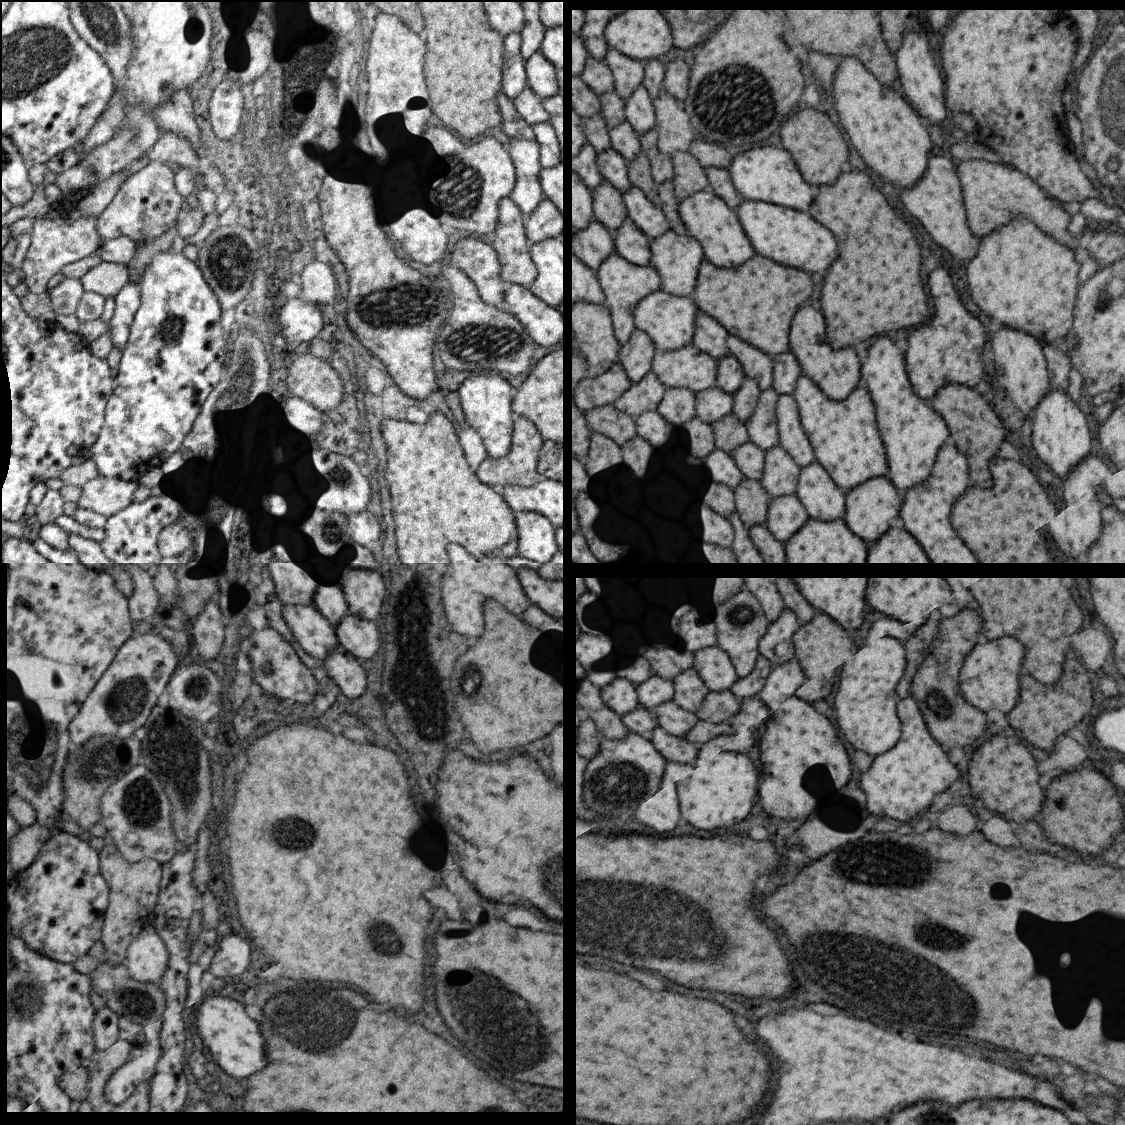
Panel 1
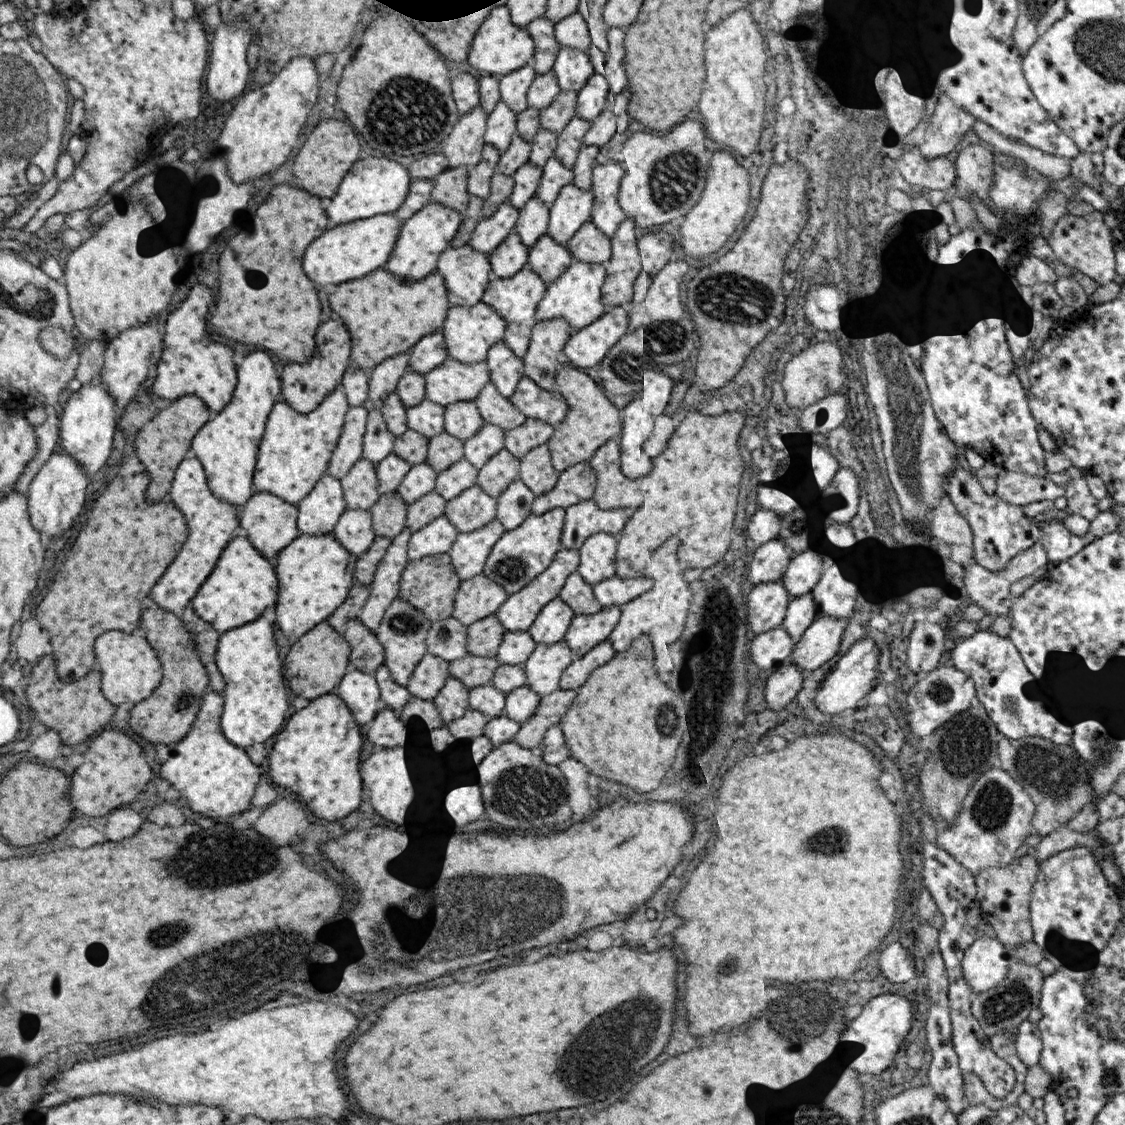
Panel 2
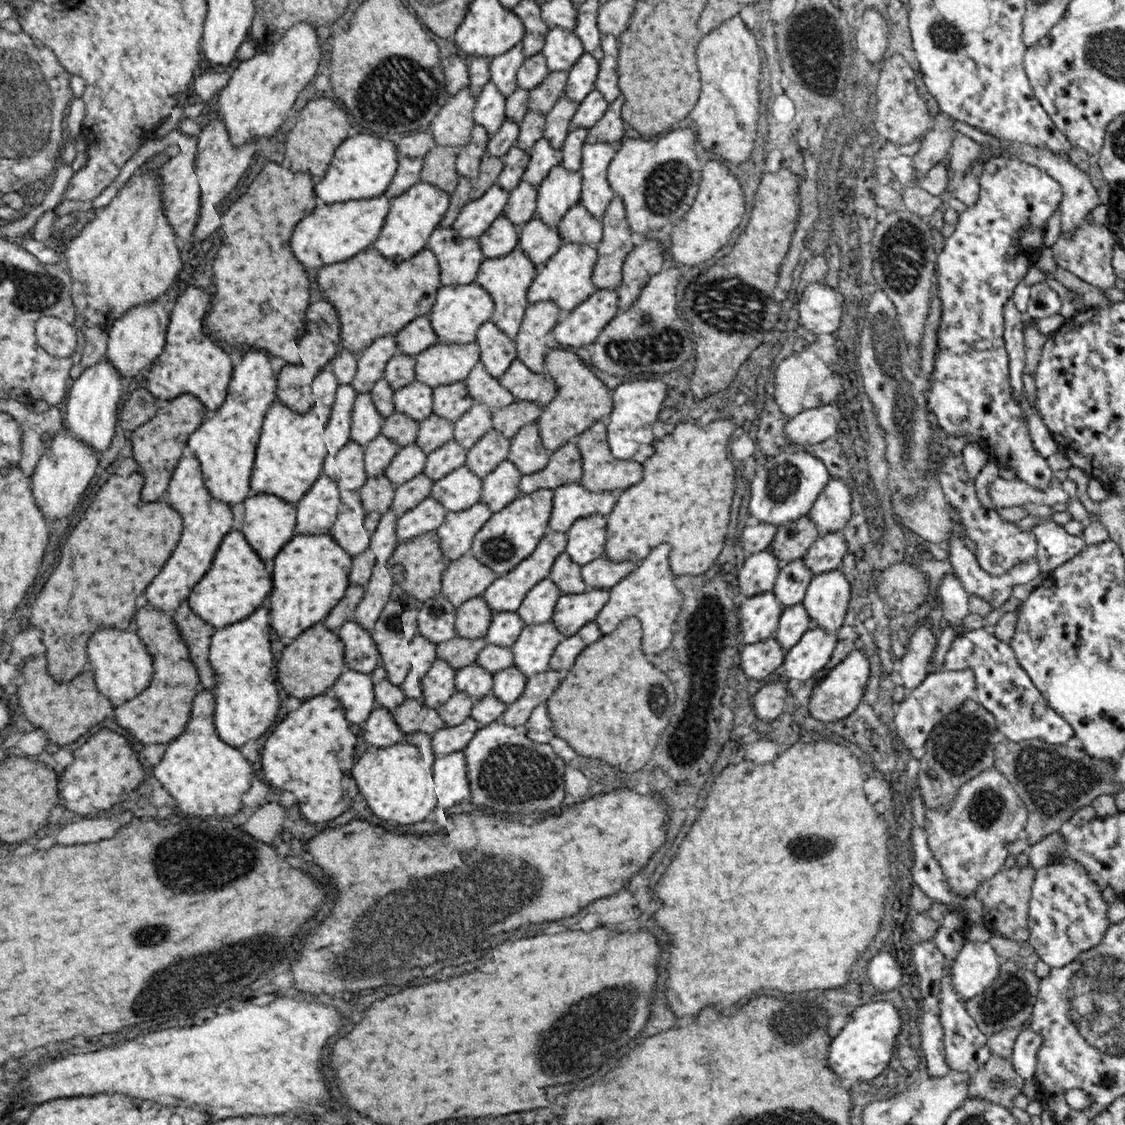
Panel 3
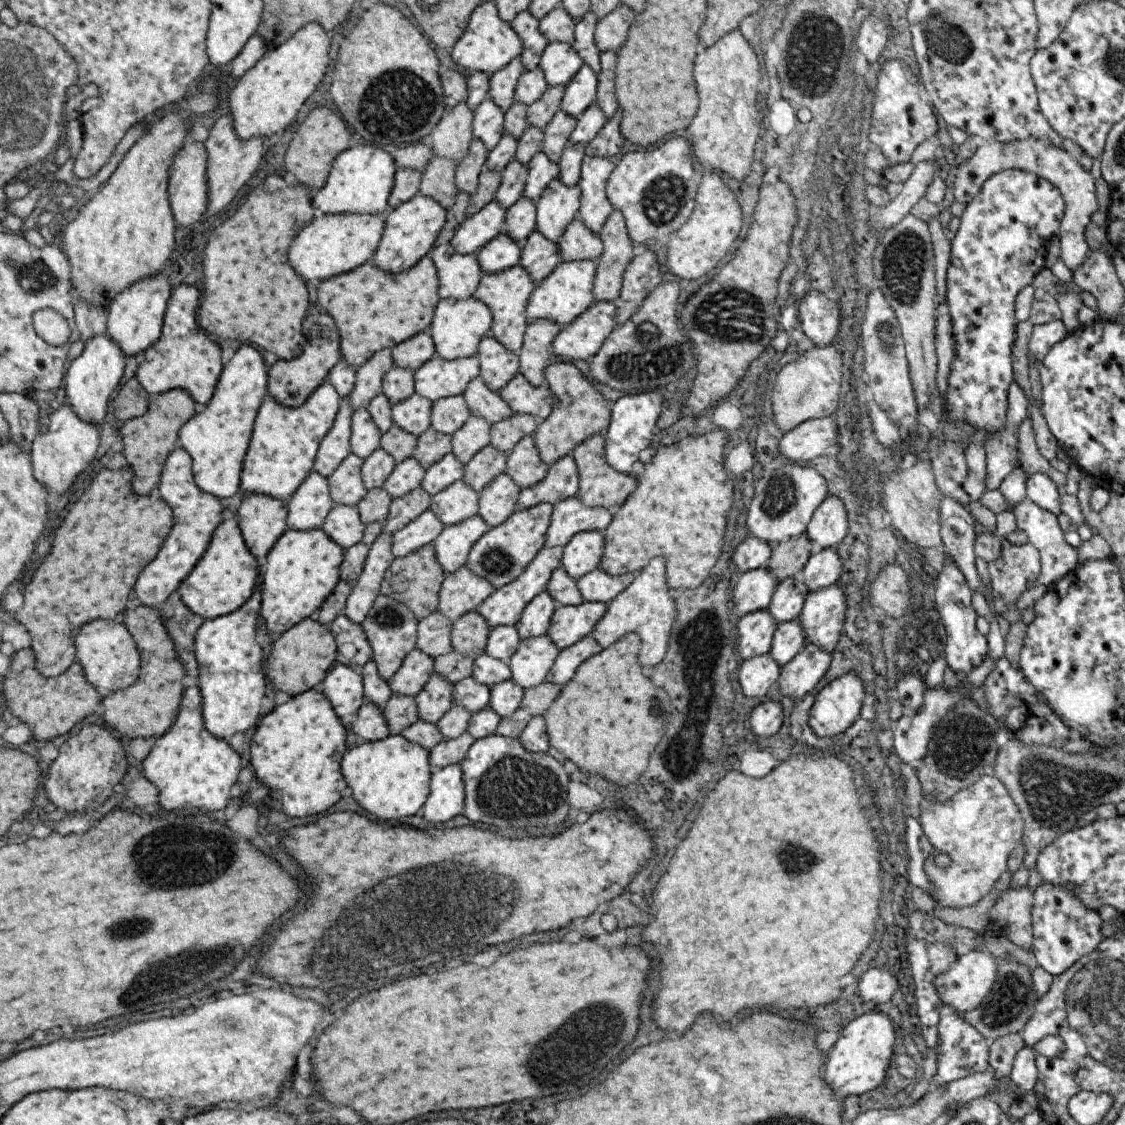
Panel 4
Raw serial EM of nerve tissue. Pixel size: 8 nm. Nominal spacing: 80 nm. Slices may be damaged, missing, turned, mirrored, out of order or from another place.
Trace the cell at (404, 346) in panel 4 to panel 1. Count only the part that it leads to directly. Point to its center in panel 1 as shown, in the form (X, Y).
(710, 337)

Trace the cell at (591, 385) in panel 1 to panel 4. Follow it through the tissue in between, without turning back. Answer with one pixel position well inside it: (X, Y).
(524, 399)

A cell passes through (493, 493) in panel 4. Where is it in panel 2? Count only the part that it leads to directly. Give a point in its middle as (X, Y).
(514, 505)

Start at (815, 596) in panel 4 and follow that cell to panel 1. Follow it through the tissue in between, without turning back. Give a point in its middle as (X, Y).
(291, 570)

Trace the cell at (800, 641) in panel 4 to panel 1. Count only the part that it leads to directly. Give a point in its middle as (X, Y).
(329, 600)

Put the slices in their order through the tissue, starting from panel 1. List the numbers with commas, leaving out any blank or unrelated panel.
1, 2, 3, 4

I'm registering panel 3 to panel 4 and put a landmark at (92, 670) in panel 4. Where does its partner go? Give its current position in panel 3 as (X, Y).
(96, 679)

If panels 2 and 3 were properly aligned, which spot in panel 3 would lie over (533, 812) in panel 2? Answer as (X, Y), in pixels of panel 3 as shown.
(527, 789)

